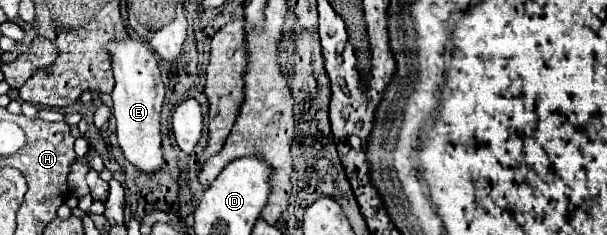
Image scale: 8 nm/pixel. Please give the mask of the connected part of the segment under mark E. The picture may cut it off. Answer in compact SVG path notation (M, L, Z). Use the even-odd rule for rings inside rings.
M126 38L120 42L108 42L106 50L112 60L116 86L112 90L112 112L116 118L118 144L124 150L124 156L142 172L154 172L162 164L162 146L160 146L160 108L164 100L164 82L160 78L156 54L136 38Z

